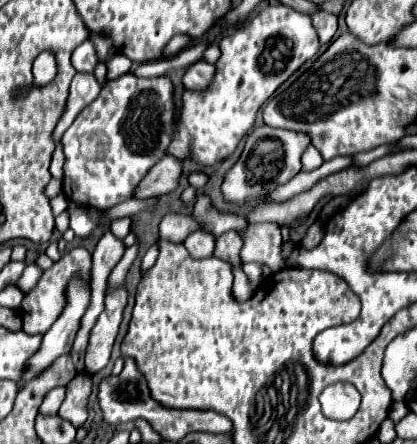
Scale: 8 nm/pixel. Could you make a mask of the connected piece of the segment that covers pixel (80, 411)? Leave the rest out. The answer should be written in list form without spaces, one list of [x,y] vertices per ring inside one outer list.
[[[78,374],[68,386],[66,386],[66,400],[60,406],[58,416],[72,422],[76,428],[80,428],[88,418],[88,396],[90,396],[90,378],[86,374]]]

